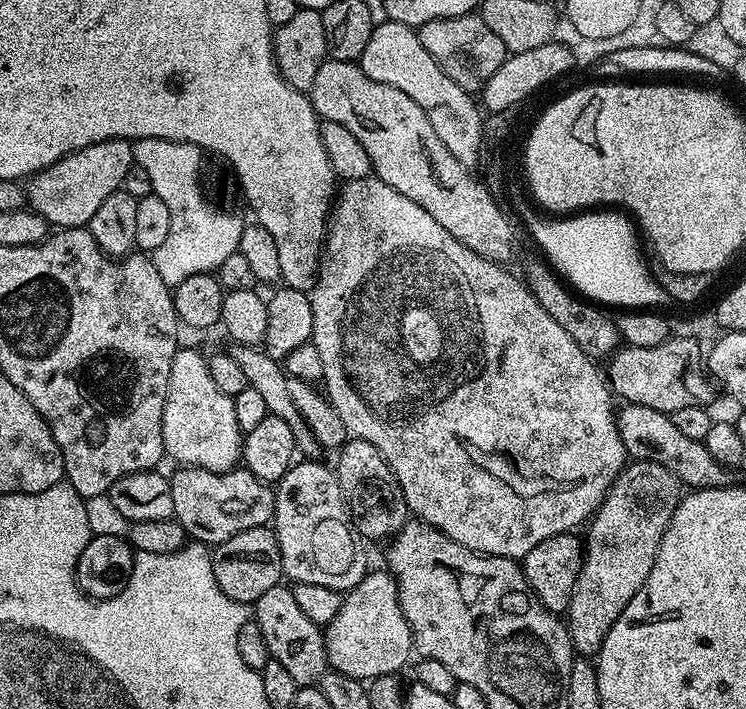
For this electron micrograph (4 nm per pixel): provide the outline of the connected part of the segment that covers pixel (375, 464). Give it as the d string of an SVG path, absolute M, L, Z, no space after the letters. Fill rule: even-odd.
M351 437L338 450L334 471L349 508L349 517L363 539L390 538L408 522L410 513L397 478L382 454L365 439Z

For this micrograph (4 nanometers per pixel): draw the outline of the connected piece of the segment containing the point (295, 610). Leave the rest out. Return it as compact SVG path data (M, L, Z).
M283 583L276 584L256 600L255 622L258 626L262 626L262 635L266 637L266 646L270 650L272 659L282 662L283 668L292 675L296 684L319 685L320 679L329 671L324 628L306 618L302 606L298 606L295 591L291 587L284 587Z

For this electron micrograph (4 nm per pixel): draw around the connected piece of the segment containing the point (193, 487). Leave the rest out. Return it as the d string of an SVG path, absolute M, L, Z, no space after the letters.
M180 466L175 470L170 476L170 495L174 497L172 515L193 541L217 546L244 530L273 523L276 514L273 485L254 478L248 468L237 466L229 472L211 472Z

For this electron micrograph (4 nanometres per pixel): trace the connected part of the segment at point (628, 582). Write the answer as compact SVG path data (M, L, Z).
M632 460L617 474L604 496L604 503L587 521L588 537L585 535L582 540L582 570L566 613L573 649L581 657L595 657L610 626L614 626L618 614L626 610L626 602L630 602L642 582L646 582L681 495L680 480L670 474L666 466L649 460Z

